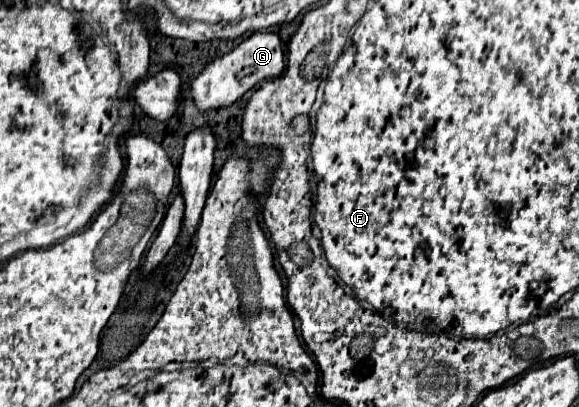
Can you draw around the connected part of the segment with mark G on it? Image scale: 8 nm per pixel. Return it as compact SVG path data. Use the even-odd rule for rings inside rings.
M253 33L231 53L211 61L191 85L191 95L201 111L227 107L265 77L277 77L285 69L285 45L277 33Z

